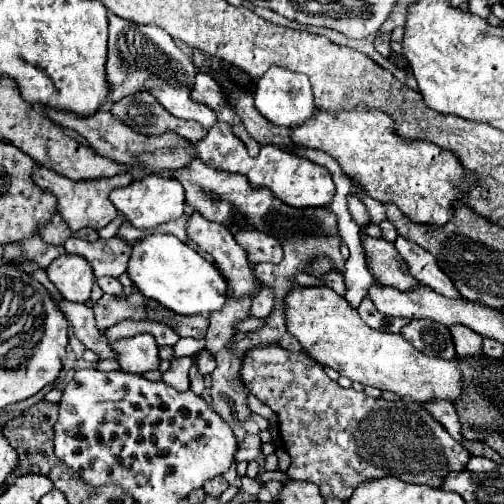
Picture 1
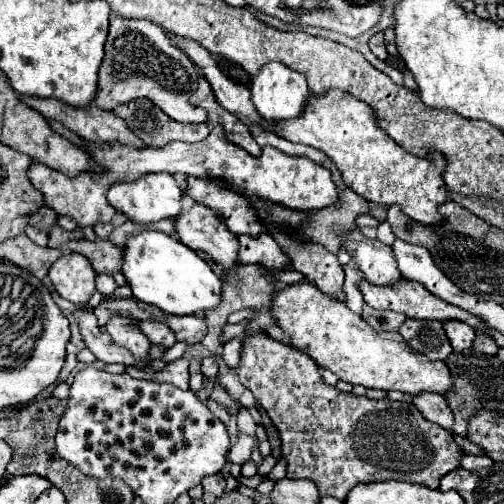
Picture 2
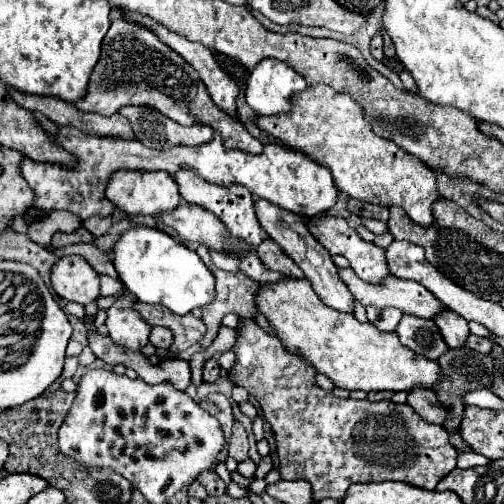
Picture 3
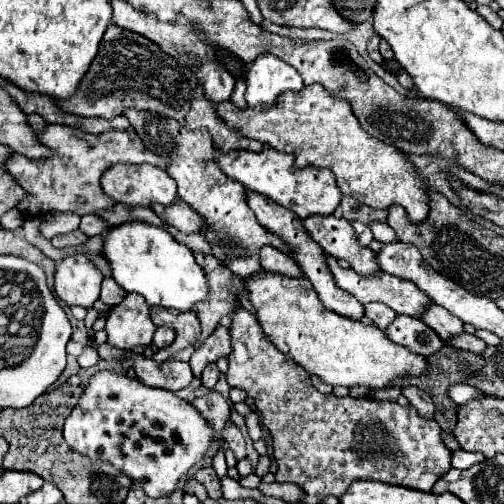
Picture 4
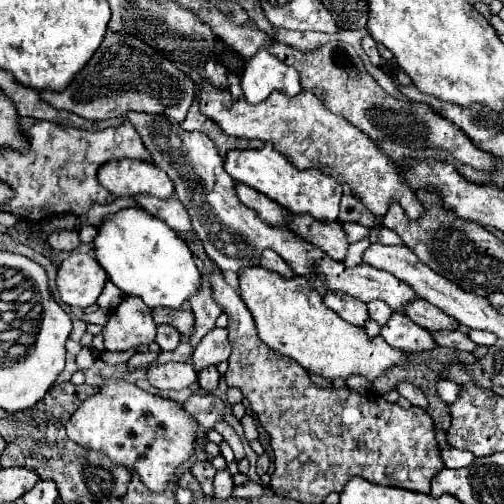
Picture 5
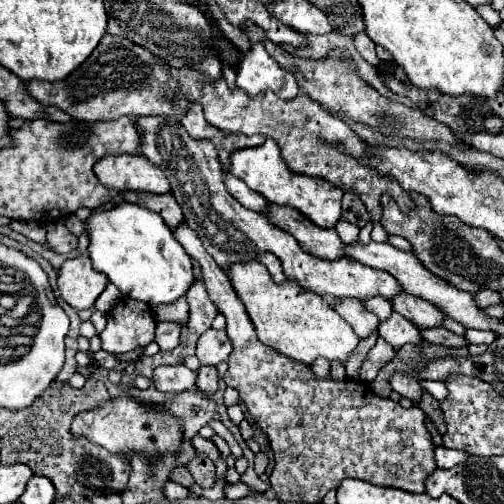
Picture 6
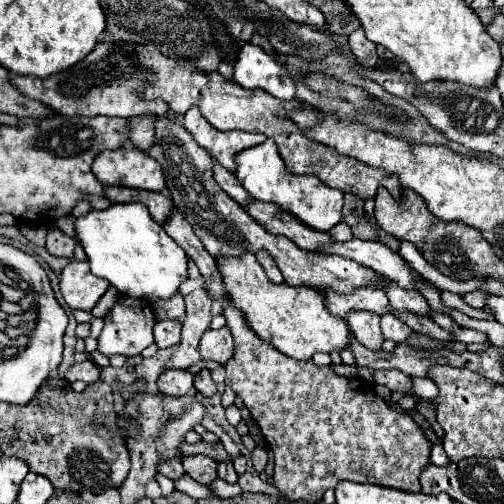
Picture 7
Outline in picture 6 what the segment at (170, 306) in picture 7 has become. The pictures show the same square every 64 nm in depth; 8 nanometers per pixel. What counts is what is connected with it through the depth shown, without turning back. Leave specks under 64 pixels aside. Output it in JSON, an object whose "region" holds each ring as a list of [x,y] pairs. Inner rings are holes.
{"region":[[[180,298],[176,304],[160,304],[154,308],[154,318],[158,322],[176,322],[180,326],[188,324],[188,302]]]}

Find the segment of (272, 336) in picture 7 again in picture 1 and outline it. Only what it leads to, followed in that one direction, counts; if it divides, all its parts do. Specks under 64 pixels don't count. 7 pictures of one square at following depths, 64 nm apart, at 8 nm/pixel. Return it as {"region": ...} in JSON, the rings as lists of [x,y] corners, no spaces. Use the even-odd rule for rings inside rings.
{"region":[[[296,286],[290,290],[286,296],[286,326],[288,332],[318,364],[338,370],[352,382],[374,386],[378,390],[390,390],[400,398],[420,404],[434,400],[456,402],[464,392],[458,358],[428,358],[412,348],[412,344],[408,344],[402,334],[388,334],[368,328],[358,310],[354,310],[346,298],[336,294],[332,288]]]}

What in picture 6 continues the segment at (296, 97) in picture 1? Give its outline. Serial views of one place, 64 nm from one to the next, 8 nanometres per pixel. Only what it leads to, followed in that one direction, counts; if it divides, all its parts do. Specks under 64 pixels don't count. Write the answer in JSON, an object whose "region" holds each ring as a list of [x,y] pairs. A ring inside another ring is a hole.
{"region":[[[254,44],[252,50],[244,56],[236,84],[248,96],[258,96],[268,90],[276,92],[280,98],[294,98],[299,93],[298,82],[292,72],[280,68],[280,64],[266,52],[262,44]]]}

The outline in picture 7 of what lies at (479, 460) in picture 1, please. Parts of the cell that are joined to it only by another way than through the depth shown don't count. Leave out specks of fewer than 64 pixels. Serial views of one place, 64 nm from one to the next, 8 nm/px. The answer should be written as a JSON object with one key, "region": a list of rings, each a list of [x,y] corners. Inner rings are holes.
{"region":[[[440,444],[432,446],[432,452],[430,452],[430,460],[432,460],[432,464],[434,464],[434,466],[444,466],[444,464],[450,464],[450,462],[452,462]]]}

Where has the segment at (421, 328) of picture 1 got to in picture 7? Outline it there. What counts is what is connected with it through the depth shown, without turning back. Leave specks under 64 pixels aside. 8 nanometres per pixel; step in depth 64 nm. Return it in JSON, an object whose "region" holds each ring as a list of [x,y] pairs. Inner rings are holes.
{"region":[[[388,314],[382,318],[382,336],[386,340],[394,340],[396,344],[400,344],[400,342],[406,342],[412,334],[414,334],[412,328],[408,328],[408,324],[404,324],[398,316]]]}

